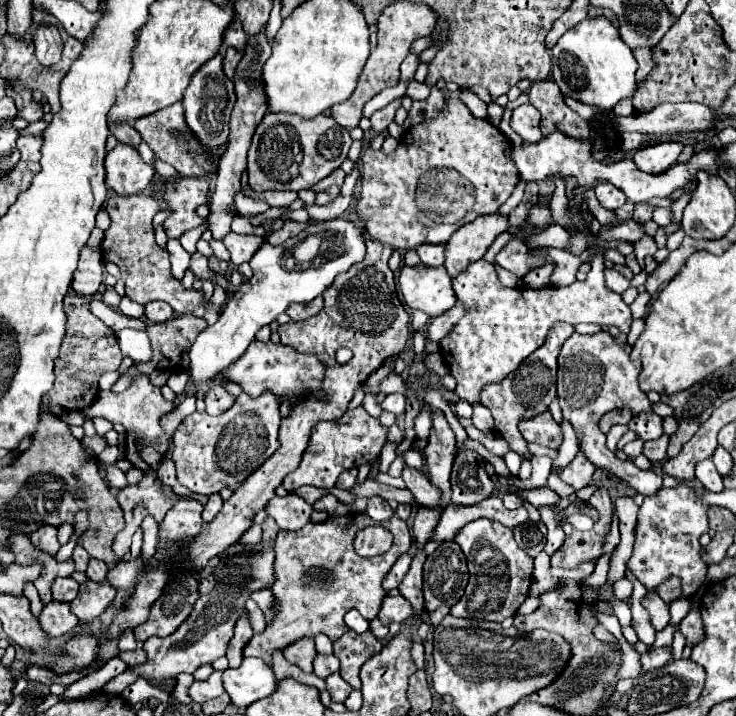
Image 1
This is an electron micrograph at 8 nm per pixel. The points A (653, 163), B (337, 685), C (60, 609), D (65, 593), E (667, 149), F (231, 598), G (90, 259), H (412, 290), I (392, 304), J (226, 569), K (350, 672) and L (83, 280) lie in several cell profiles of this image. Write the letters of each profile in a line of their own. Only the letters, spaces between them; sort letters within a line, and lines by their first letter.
A E
B
C
D
F J
G L
H
I
K

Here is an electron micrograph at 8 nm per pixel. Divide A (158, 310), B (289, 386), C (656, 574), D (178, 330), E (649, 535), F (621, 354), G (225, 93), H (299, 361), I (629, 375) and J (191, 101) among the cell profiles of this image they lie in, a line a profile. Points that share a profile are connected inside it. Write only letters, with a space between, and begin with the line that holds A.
A
B H
C E
D
F I
G J

